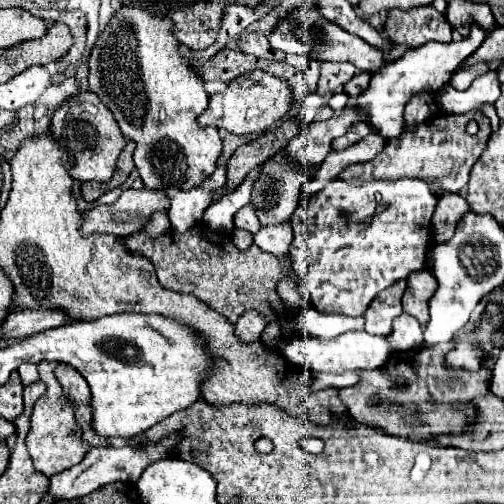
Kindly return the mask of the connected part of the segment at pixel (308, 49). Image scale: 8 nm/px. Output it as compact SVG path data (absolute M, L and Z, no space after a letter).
M312 6L294 10L288 18L284 18L278 24L278 28L268 36L268 40L276 50L282 50L286 54L302 54L302 56L312 56L312 58L316 56L316 60L320 60L320 62L326 62L326 60L328 62L350 62L358 70L368 70L368 72L376 72L378 68L382 68L382 52L380 50L374 50L362 38L328 22Z

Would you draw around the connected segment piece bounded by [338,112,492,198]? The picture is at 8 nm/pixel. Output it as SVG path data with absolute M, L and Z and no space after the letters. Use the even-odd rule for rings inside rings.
M466 112L466 114L450 114L436 116L428 122L422 122L416 130L404 132L402 138L386 142L384 150L370 162L350 164L338 174L338 180L400 180L400 178L416 178L428 184L434 196L442 198L444 194L460 194L460 190L468 182L470 168L486 148L490 138L490 120L482 112ZM470 120L478 122L478 132L470 136L466 132L466 124Z

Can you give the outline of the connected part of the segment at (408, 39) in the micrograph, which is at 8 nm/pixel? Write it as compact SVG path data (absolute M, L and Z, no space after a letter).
M432 6L412 10L390 10L384 24L384 32L394 44L408 44L418 48L426 42L452 42L452 28L438 10Z

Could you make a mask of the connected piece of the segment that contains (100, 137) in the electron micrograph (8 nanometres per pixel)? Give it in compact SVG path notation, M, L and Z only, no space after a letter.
M82 92L76 98L64 102L50 124L50 130L56 138L62 138L64 146L74 152L76 164L72 166L70 174L78 182L108 182L116 168L116 160L124 150L126 138L120 132L112 112L102 104L102 100L94 92Z

